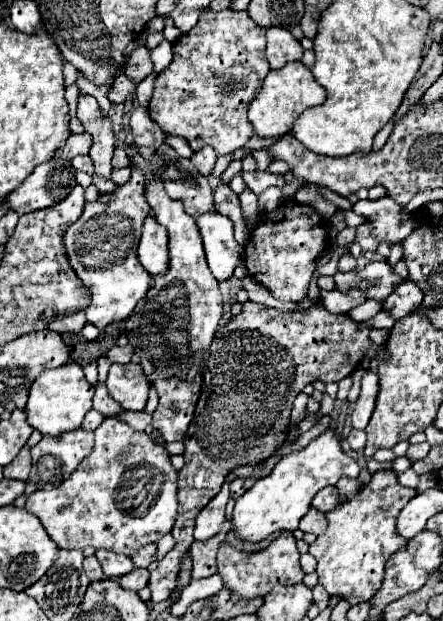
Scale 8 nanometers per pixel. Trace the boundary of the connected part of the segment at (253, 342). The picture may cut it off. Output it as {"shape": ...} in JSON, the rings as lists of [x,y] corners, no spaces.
{"shape":[[[245,302],[243,312],[231,322],[227,322],[213,338],[209,360],[203,372],[203,388],[201,398],[197,402],[195,416],[189,424],[185,436],[185,466],[179,472],[179,516],[173,526],[175,546],[173,550],[159,562],[157,570],[151,572],[149,588],[151,588],[151,602],[163,602],[175,590],[175,580],[181,570],[181,560],[189,552],[193,544],[193,524],[199,508],[219,492],[223,486],[225,476],[243,464],[259,464],[265,462],[269,456],[283,446],[289,432],[289,414],[295,396],[307,386],[307,382],[339,382],[341,378],[349,376],[363,356],[369,358],[377,356],[377,346],[369,342],[369,326],[353,322],[347,314],[331,314],[327,312],[321,302],[307,308],[307,310],[275,310],[263,304]]]}

